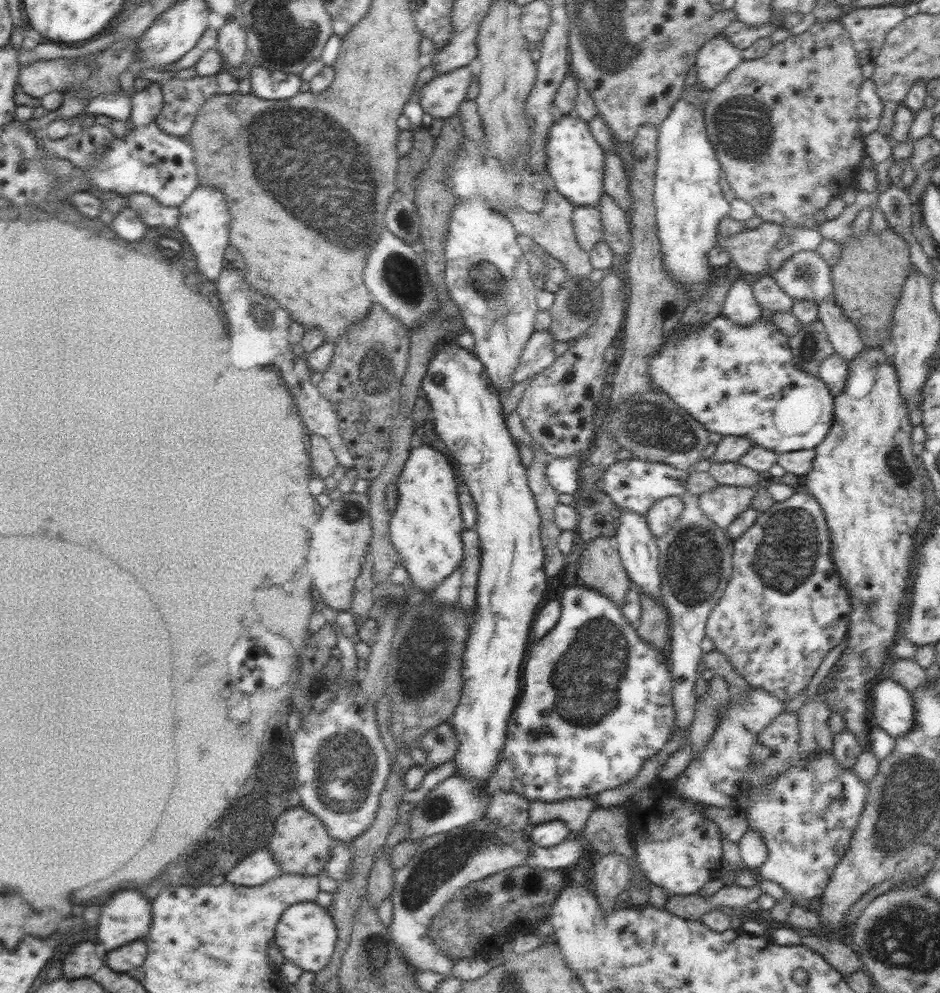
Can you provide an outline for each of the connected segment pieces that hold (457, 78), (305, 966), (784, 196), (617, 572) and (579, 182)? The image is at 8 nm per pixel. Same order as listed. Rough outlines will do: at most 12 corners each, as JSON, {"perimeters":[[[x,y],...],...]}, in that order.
{"perimeters":[[[476,58],[437,75],[420,90],[423,112],[443,119],[456,114],[472,79]],[[315,901],[284,908],[274,942],[305,972],[330,962],[337,930]],[[842,21],[743,58],[708,138],[764,221],[854,187],[865,78]],[[614,538],[585,543],[578,581],[619,607],[633,584]],[[574,112],[549,128],[547,166],[574,206],[603,195],[605,152]]]}

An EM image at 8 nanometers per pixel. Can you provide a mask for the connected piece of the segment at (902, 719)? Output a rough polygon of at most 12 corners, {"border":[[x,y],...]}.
{"border":[[894,679],[872,685],[873,720],[896,738],[915,718],[913,696]]}

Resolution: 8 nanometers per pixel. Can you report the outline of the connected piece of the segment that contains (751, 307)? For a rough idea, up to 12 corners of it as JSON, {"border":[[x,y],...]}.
{"border":[[741,273],[728,290],[721,314],[752,325],[762,310]]}

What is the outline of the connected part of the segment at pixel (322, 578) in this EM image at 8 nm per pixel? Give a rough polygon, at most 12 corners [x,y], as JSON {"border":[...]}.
{"border":[[367,492],[336,493],[310,530],[323,602],[346,611],[371,542]]}

